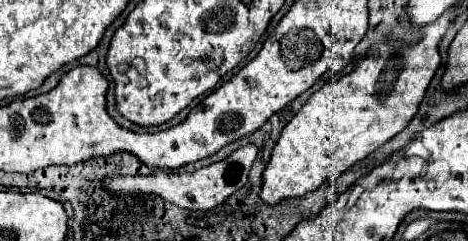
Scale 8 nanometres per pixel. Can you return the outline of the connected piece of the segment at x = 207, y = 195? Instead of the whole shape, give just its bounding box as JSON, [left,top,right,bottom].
[105,143,259,209]

